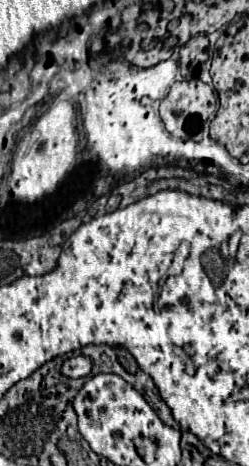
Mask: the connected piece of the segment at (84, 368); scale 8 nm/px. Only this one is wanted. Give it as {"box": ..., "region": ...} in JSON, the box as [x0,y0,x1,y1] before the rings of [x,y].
{"box":[61,356,91,378],"region":[[[73,356],[73,358],[67,358],[61,366],[61,372],[69,378],[83,378],[91,372],[91,360],[87,356]]]}

